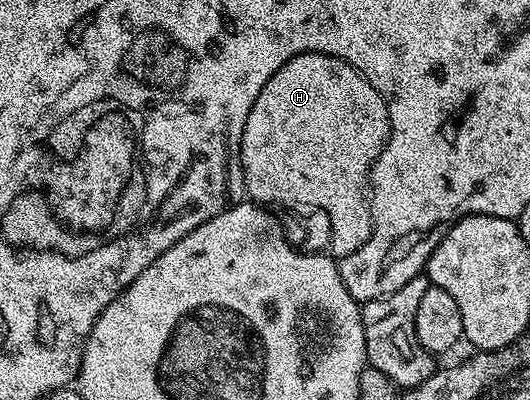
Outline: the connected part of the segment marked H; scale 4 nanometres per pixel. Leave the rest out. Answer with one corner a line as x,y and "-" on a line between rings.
297,54
288,64
281,66
260,88
260,96
256,96
256,104
252,104
252,110
248,112
248,120
244,124
244,132
240,140
240,160
242,161
242,171
244,172
244,184
246,194
255,203
260,200
266,202
314,202
319,206
326,206
330,217
334,220
334,251
339,260
347,258
356,248
360,248
368,240
372,229
370,220
370,207
368,205
368,187
370,185
370,169
374,167
374,162
380,156
380,152
386,147
386,142
390,140
390,113
386,107
386,102
372,88
372,84
356,68
352,68
344,59
333,58
330,54

